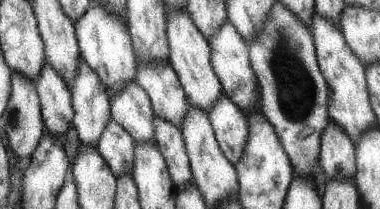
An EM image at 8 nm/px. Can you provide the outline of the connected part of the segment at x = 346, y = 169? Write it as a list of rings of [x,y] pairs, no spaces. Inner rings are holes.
[[[328,119],[326,128],[320,136],[320,152],[318,152],[318,164],[328,180],[356,174],[356,160],[354,146],[350,138],[334,124],[334,120]]]

